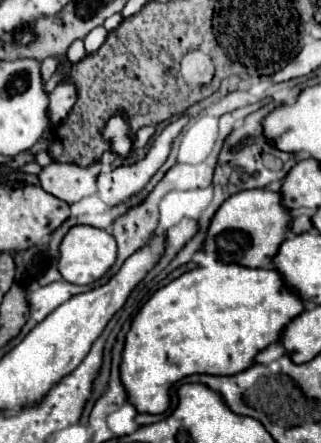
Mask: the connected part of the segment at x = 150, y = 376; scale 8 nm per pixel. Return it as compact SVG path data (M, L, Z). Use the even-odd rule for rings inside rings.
M216 263L212 267L198 267L198 269L192 269L184 275L180 275L178 279L174 279L172 283L168 283L166 287L158 289L150 301L140 309L140 313L134 317L132 321L132 327L126 335L126 345L124 345L124 357L122 357L122 383L128 391L128 399L130 403L138 409L138 413L164 413L168 407L170 407L170 387L188 377L188 375L194 375L194 373L212 373L212 375L236 375L236 373L242 373L246 371L250 365L254 365L254 357L266 349L268 345L276 343L280 337L282 337L282 329L294 319L298 317L300 313L304 311L304 301L298 297L298 293L294 293L294 289L290 289L284 281L284 277L276 271L276 269L250 269L250 267L244 267L244 265L238 265L238 263Z

